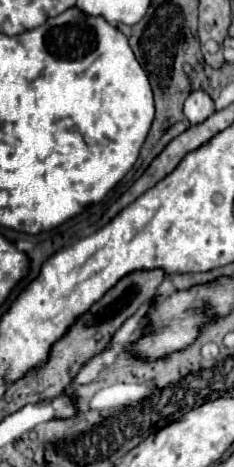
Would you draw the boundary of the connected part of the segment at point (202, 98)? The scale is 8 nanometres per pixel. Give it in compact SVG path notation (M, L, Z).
M204 90L192 92L184 102L184 116L190 120L190 124L200 124L214 112L216 112L214 102Z

